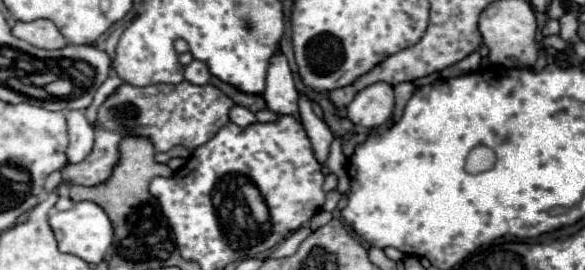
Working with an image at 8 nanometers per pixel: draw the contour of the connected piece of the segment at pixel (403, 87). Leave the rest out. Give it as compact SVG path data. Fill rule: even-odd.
M399 83L395 87L395 111L393 111L393 123L397 123L397 119L403 115L403 109L405 109L405 103L411 99L415 91L415 85L413 83Z

